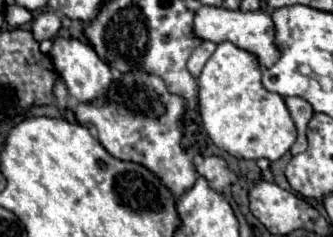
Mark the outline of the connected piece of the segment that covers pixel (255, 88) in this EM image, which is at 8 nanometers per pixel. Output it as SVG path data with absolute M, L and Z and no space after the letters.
M232 42L218 44L206 62L200 86L200 118L210 140L238 160L268 158L280 160L296 142L296 128L284 104L284 98L268 92L260 82L260 66L252 54L236 48Z

